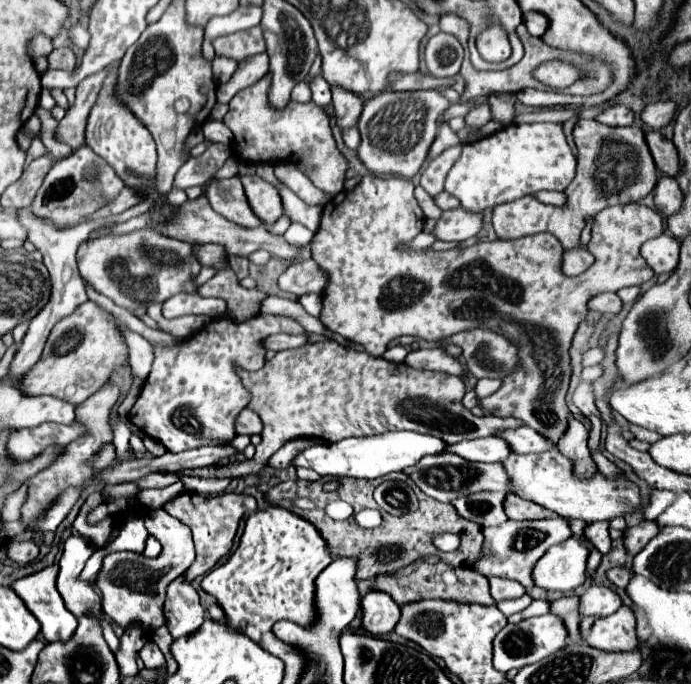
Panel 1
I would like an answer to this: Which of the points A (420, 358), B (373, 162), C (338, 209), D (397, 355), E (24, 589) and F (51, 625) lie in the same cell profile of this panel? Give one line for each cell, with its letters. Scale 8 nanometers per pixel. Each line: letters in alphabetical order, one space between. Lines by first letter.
A
B
C
D
E F

